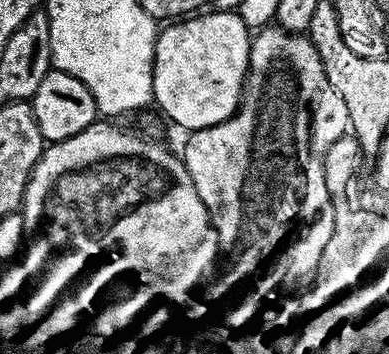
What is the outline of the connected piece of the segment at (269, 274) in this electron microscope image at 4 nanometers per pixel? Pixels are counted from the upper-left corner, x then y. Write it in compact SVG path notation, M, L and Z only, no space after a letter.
M263 25L254 32L251 48L249 49L249 65L247 66L247 80L243 83L243 98L239 100L239 107L234 115L223 123L206 127L200 131L192 131L186 137L187 144L181 150L181 158L187 167L189 177L209 213L211 223L219 238L219 254L221 256L221 275L234 290L234 294L247 295L251 303L260 297L282 297L291 299L291 315L295 311L306 311L308 315L317 313L327 303L327 295L319 288L319 270L324 270L327 258L327 246L333 237L335 228L336 204L332 202L329 189L325 185L325 169L323 168L323 152L328 151L338 138L346 136L349 131L349 120L345 101L337 93L337 89L329 81L323 68L321 57L317 49L311 44L306 34L284 31L278 25Z

